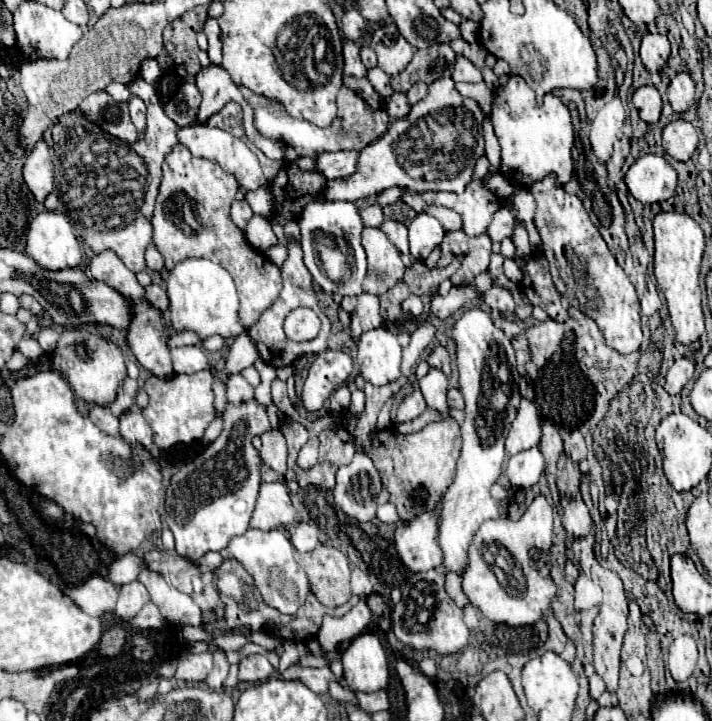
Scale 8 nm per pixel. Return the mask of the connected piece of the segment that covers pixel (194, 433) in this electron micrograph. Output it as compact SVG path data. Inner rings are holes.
M203 370L193 376L177 374L167 380L159 380L151 376L145 380L143 390L149 394L149 404L143 410L145 420L153 428L153 442L159 448L171 448L175 444L189 444L193 440L201 440L205 428L215 420L215 406L213 406L213 390L211 390L211 372Z

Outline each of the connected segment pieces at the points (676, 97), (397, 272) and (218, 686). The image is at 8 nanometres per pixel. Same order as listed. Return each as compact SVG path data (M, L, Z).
M679 72L669 84L669 102L675 112L685 112L695 98L695 82L687 72Z
M363 228L363 248L367 252L367 278L363 282L363 290L369 294L385 294L393 288L405 272L405 264L401 262L399 250L379 228Z
M225 652L221 654L221 656L217 656L215 658L215 662L213 662L213 670L209 672L209 676L207 676L207 686L209 688L213 688L213 690L223 690L223 682L225 682L225 678L227 678L227 672L229 672L229 662L227 662L227 656L225 656Z

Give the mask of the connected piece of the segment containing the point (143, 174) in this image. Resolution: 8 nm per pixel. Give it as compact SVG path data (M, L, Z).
M135 78L135 82L129 84L131 94L147 104L147 128L134 144L113 138L77 112L61 116L51 130L55 152L55 194L65 206L77 234L95 254L115 250L119 260L135 274L147 268L145 250L151 244L151 218L161 184L161 164L165 154L177 142L177 124L167 118L153 85L143 78Z

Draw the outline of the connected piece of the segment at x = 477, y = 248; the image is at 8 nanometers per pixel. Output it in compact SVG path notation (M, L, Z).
M463 230L459 232L447 232L445 240L441 242L441 256L463 256L461 268L451 276L453 284L459 284L463 280L471 280L479 276L489 266L491 256L491 238L489 234L481 236L467 236Z

